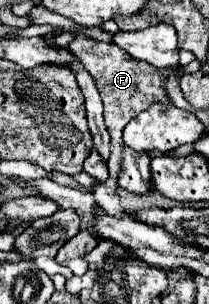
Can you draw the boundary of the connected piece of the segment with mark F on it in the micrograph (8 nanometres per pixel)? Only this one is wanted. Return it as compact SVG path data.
M77 36L69 48L79 54L85 70L91 72L91 76L95 76L95 84L99 88L99 94L103 98L103 104L105 104L105 126L111 134L111 156L109 156L109 178L103 182L103 184L97 184L95 186L95 200L99 206L103 206L103 210L115 218L123 216L125 210L119 202L119 194L117 194L117 176L119 176L119 170L123 168L123 138L121 138L121 132L125 128L125 124L135 118L139 112L147 110L151 104L155 102L167 102L171 100L167 96L167 90L165 90L165 80L175 74L175 76L181 76L183 74L183 66L175 66L175 68L155 68L151 66L149 62L143 62L143 60L137 60L137 58L131 58L125 50L121 50L119 46L115 44L105 44L105 42L97 42L97 40L89 40L89 38L83 38L83 36Z

